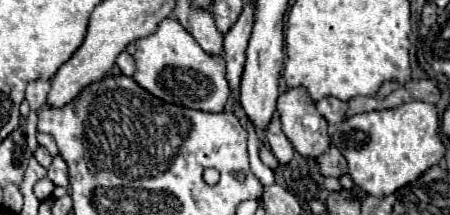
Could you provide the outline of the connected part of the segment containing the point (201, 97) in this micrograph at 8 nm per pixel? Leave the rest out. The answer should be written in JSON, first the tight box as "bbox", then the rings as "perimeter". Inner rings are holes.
{"bbox":[133,19,229,113],"perimeter":[[[175,19],[161,21],[157,33],[135,41],[135,75],[133,79],[151,95],[165,103],[187,109],[219,113],[229,99],[229,85],[225,81],[225,59],[221,55],[207,55],[195,39]]]}

